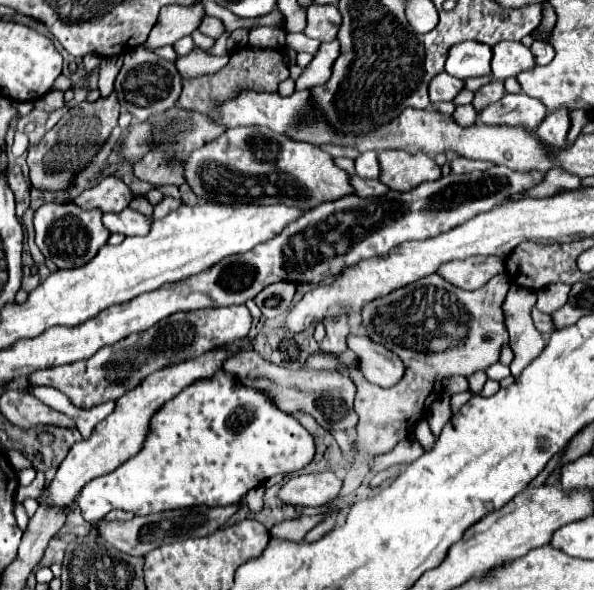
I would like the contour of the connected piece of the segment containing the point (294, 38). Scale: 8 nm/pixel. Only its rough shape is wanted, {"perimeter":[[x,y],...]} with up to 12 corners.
{"perimeter":[[286,23],[280,25],[286,33],[286,45],[296,52],[314,55],[320,41],[304,33],[289,33]]}

